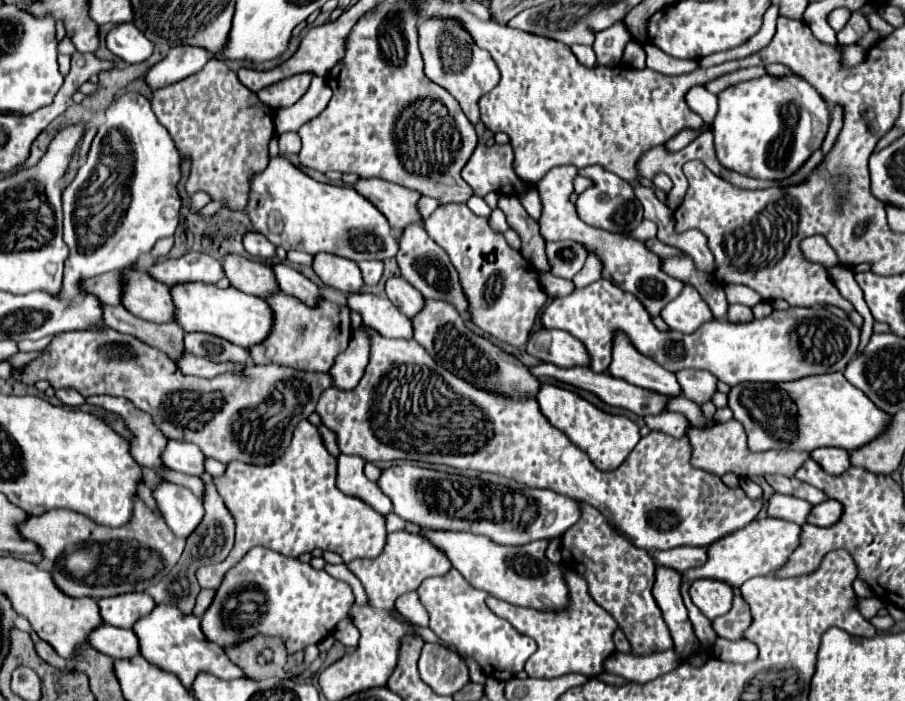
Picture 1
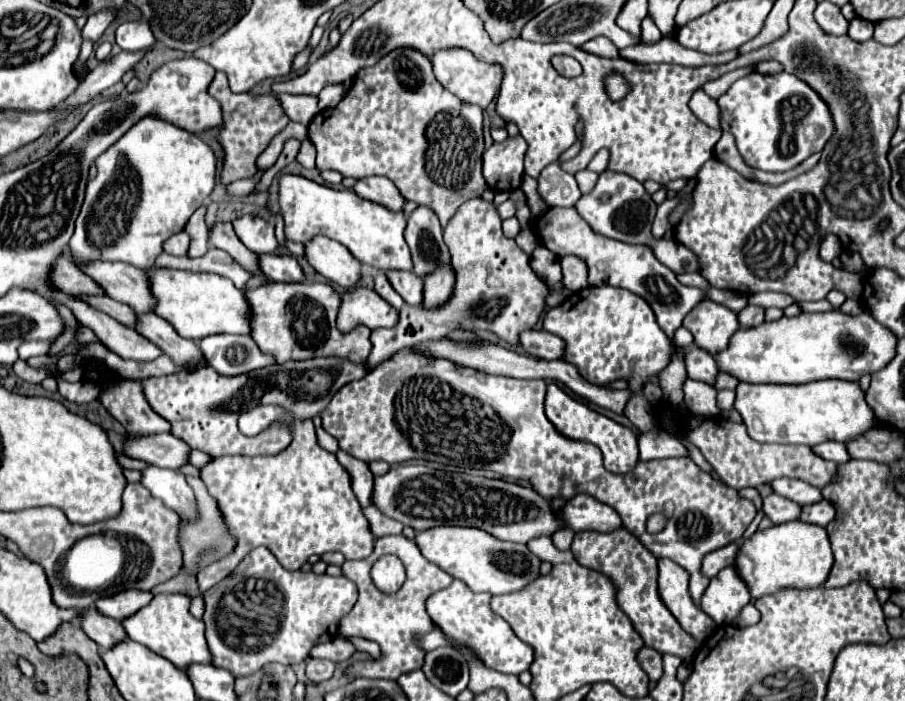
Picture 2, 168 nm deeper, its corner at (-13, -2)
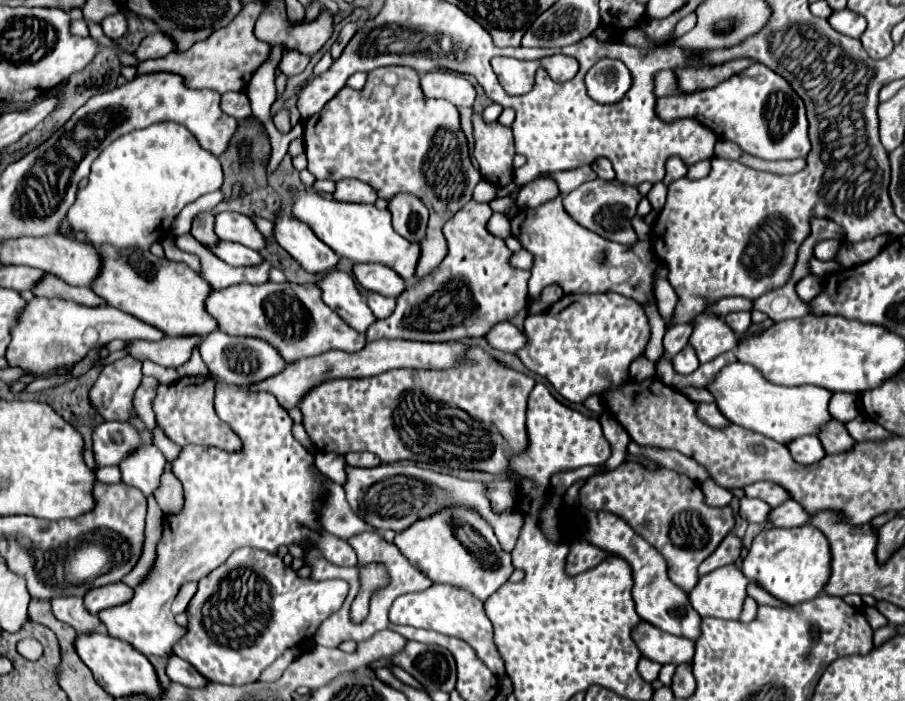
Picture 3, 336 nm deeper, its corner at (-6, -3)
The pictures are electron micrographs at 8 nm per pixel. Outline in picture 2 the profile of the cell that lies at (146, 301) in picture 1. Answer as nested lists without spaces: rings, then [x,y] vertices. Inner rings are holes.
[[[93,262],[91,266],[81,266],[81,268],[105,290],[107,296],[131,306],[137,314],[155,312],[157,298],[151,292],[151,280],[145,270],[139,270],[139,268],[135,268],[131,264],[123,264],[123,262]]]

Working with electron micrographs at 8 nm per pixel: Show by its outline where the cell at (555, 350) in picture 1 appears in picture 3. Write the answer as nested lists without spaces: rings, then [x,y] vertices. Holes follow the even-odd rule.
[[[508,321],[496,323],[496,325],[484,335],[484,339],[488,341],[490,347],[500,349],[500,351],[506,351],[506,353],[514,353],[514,351],[518,351],[520,347],[524,347],[524,343],[526,343],[522,331],[516,329],[516,327],[514,327],[512,323],[508,323]]]

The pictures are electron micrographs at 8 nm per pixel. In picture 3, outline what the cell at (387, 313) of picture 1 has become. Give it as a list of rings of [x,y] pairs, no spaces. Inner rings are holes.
[[[332,269],[322,277],[318,287],[322,291],[322,301],[332,311],[336,311],[352,329],[366,331],[366,327],[376,321],[348,273]]]

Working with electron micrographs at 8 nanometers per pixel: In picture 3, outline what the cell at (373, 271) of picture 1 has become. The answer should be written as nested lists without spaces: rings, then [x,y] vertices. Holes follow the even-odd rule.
[[[370,293],[368,295],[368,307],[376,315],[376,319],[384,319],[384,317],[390,317],[394,313],[396,299],[394,297],[384,297],[384,295],[378,295],[378,293]]]

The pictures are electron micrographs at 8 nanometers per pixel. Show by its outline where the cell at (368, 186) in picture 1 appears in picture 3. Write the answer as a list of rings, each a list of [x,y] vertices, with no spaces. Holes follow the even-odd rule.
[[[356,179],[338,181],[332,197],[338,201],[348,201],[348,203],[374,203],[376,201],[376,193],[372,191],[372,187]]]

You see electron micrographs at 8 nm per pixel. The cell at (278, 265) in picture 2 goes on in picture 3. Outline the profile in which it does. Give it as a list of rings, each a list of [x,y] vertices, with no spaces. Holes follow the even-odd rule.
[[[218,241],[216,245],[208,247],[218,259],[222,259],[228,265],[256,265],[262,263],[262,257],[258,251],[248,249],[240,243],[232,243],[232,241]]]

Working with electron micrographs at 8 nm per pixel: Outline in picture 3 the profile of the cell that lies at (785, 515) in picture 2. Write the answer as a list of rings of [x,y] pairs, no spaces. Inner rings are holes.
[[[740,499],[740,511],[738,515],[746,519],[748,523],[766,523],[768,521],[768,505],[764,505],[760,499]]]

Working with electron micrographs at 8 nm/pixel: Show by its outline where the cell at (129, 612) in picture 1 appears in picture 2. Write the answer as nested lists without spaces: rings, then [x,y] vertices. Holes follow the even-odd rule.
[[[125,590],[119,594],[103,596],[95,602],[97,610],[109,618],[115,620],[125,620],[139,612],[143,606],[147,606],[153,600],[153,592],[143,592],[143,590]]]

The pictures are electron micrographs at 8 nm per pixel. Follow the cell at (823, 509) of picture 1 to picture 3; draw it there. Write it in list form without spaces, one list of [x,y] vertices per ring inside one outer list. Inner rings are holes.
[[[788,499],[788,501],[780,503],[778,507],[770,509],[768,521],[774,527],[798,527],[798,525],[804,525],[808,521],[808,517],[804,515],[800,503],[796,503],[794,499]]]

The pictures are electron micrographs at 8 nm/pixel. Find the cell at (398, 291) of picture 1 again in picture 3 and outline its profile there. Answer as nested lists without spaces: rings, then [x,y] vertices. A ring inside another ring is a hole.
[[[354,263],[352,273],[366,291],[376,291],[386,297],[398,297],[400,291],[406,287],[406,283],[400,279],[400,275],[394,275],[394,271],[384,265]]]

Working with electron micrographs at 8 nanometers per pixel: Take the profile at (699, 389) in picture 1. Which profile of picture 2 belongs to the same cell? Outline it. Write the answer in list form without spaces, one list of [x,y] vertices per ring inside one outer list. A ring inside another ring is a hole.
[[[691,344],[689,350],[687,350],[685,366],[687,366],[687,376],[689,378],[715,386],[715,378],[719,374],[719,368],[717,368],[717,364],[715,364],[711,354],[707,354],[705,350],[701,350],[695,344]]]

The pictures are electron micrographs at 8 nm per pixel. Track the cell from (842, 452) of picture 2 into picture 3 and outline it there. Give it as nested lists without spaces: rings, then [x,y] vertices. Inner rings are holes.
[[[804,435],[794,441],[790,441],[788,451],[792,453],[794,461],[800,465],[812,465],[824,457],[824,449],[820,447],[820,441],[814,439],[814,435]]]

